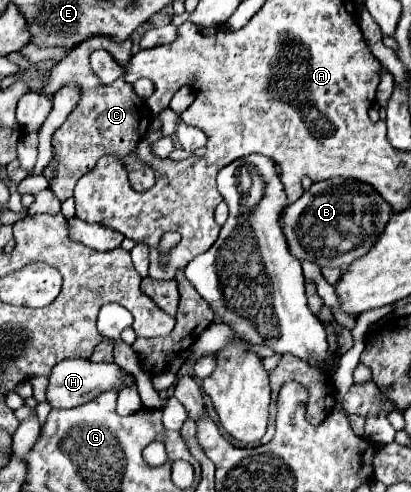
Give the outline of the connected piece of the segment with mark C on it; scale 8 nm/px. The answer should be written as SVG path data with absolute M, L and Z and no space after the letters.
M90 36L90 40L78 44L78 48L74 48L64 60L58 62L58 66L54 66L47 86L40 90L42 94L53 96L55 91L71 81L82 89L82 98L78 106L52 136L52 162L42 172L50 182L50 190L60 202L72 196L74 184L80 176L78 170L92 170L98 158L104 154L116 154L126 166L130 166L130 186L134 190L142 192L154 186L154 170L142 164L136 156L136 146L148 132L142 126L152 120L152 112L146 108L146 102L138 94L134 94L128 82L116 80L114 84L108 86L100 84L100 80L88 68L88 56L98 48L108 50L116 60L128 60L132 38L126 38L122 40L122 44L118 44L116 40L110 40L110 36Z

